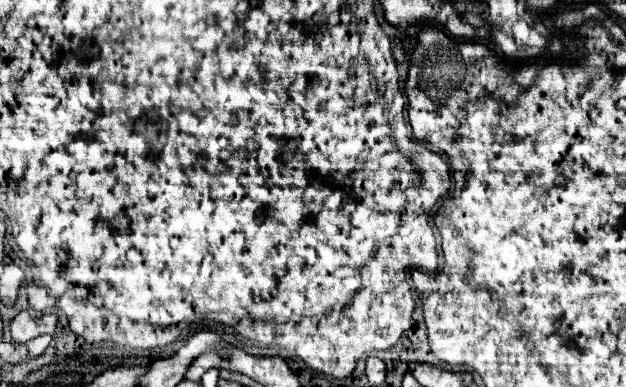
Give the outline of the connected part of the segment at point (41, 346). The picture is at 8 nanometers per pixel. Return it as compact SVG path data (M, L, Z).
M47 334L30 340L27 343L29 354L33 357L44 354L52 340L53 336Z

